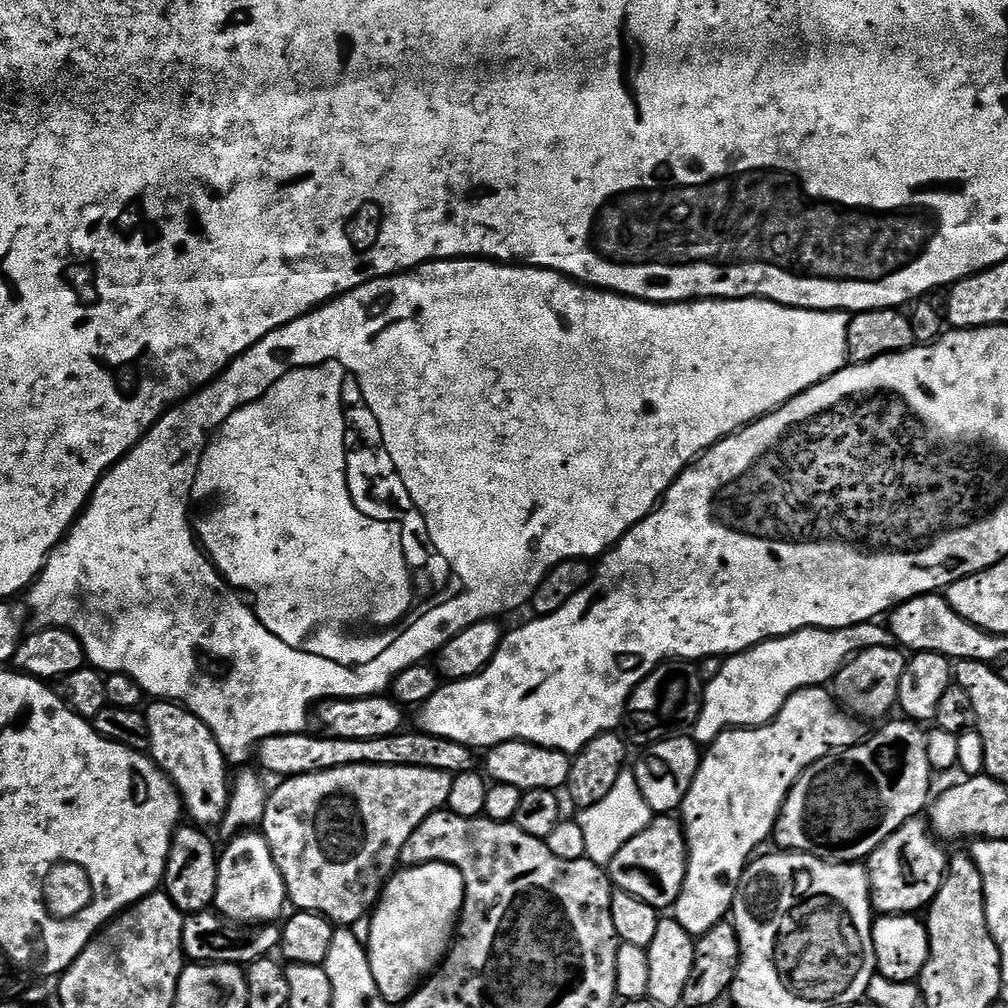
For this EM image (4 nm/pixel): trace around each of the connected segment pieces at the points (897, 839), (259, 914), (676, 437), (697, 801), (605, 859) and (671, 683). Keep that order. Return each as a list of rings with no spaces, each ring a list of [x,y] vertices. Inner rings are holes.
[[[917,818],[898,826],[866,861],[873,909],[880,916],[916,914],[927,909],[948,874],[950,856],[943,847],[927,819]]]
[[[263,831],[241,832],[223,845],[219,858],[215,911],[231,920],[233,924],[245,926],[268,926],[285,915],[284,904],[286,908],[289,903],[288,891],[274,862],[274,854],[270,854],[270,846]]]
[[[465,258],[465,259],[462,259],[462,260],[435,260],[435,261],[434,261],[434,262],[430,262],[430,263],[429,263],[429,264],[424,264],[424,265],[423,265],[423,266],[421,266],[421,268],[414,268],[414,269],[412,269],[412,271],[410,271],[410,272],[401,272],[401,273],[400,273],[400,275],[398,275],[398,276],[387,276],[387,277],[386,277],[386,278],[378,278],[378,279],[377,279],[377,280],[371,280],[371,281],[370,281],[370,282],[366,282],[366,283],[365,283],[365,284],[363,284],[363,285],[362,285],[362,286],[358,286],[358,287],[357,287],[357,288],[355,288],[355,289],[354,289],[354,290],[350,290],[350,291],[349,291],[349,292],[347,292],[347,293],[346,293],[346,294],[342,294],[342,295],[341,295],[341,296],[337,296],[337,297],[336,297],[336,299],[334,299],[334,300],[329,300],[329,301],[328,301],[328,303],[327,303],[327,304],[322,304],[322,305],[320,305],[320,307],[319,307],[319,308],[315,308],[315,309],[314,309],[314,311],[312,311],[312,312],[307,312],[307,313],[306,313],[306,314],[305,314],[305,316],[303,316],[303,317],[302,317],[302,318],[298,318],[298,319],[297,319],[297,320],[295,320],[295,321],[294,321],[294,322],[290,322],[290,323],[289,323],[289,324],[287,324],[287,325],[286,325],[286,326],[282,326],[282,327],[281,327],[281,328],[279,328],[279,329],[278,329],[278,330],[274,330],[274,331],[273,331],[273,332],[271,332],[271,333],[270,333],[270,334],[266,334],[266,338],[262,338],[262,339],[261,339],[261,340],[260,340],[260,341],[258,341],[258,342],[257,342],[257,344],[256,344],[256,345],[255,345],[255,346],[253,346],[253,348],[251,348],[251,349],[250,349],[250,350],[246,350],[246,351],[245,351],[245,352],[244,352],[244,353],[243,353],[243,354],[241,354],[241,356],[240,356],[240,357],[238,357],[238,359],[237,359],[237,360],[236,360],[236,361],[235,361],[235,362],[234,362],[234,363],[233,363],[233,364],[230,364],[230,365],[229,365],[229,366],[228,366],[228,369],[227,369],[227,370],[225,370],[225,372],[222,372],[222,373],[220,373],[220,375],[219,375],[219,376],[217,376],[217,377],[216,377],[216,379],[215,379],[215,380],[213,380],[213,381],[212,381],[212,383],[211,383],[211,384],[205,384],[205,385],[204,385],[204,387],[203,387],[203,388],[201,388],[201,389],[200,389],[200,391],[198,391],[198,392],[193,392],[193,393],[192,393],[192,395],[191,395],[191,396],[189,396],[189,397],[188,397],[188,399],[187,399],[187,400],[185,400],[185,401],[183,401],[183,402],[181,402],[181,403],[179,403],[179,404],[177,404],[177,405],[175,405],[175,406],[173,406],[173,407],[171,407],[171,408],[169,408],[169,409],[168,409],[168,411],[167,411],[167,412],[165,412],[165,413],[164,413],[164,415],[163,415],[163,416],[161,416],[161,417],[160,417],[160,420],[159,420],[159,421],[158,421],[158,423],[156,423],[156,424],[155,424],[155,426],[153,426],[153,428],[152,428],[152,429],[150,429],[150,430],[149,430],[149,432],[147,432],[147,433],[146,433],[146,435],[145,435],[145,436],[143,436],[143,438],[141,438],[141,439],[140,439],[140,442],[139,442],[139,444],[136,444],[136,445],[135,445],[135,446],[134,446],[134,447],[133,447],[133,448],[132,448],[132,449],[131,449],[131,450],[130,450],[130,451],[128,451],[128,453],[126,453],[126,454],[125,454],[125,455],[124,455],[124,457],[122,457],[122,459],[120,459],[120,461],[119,461],[119,462],[117,462],[117,464],[116,464],[116,465],[114,465],[114,467],[112,467],[112,469],[110,469],[110,470],[109,470],[109,471],[108,471],[108,472],[107,472],[107,473],[106,473],[106,474],[105,474],[105,476],[103,476],[103,478],[101,478],[101,479],[100,479],[100,481],[99,481],[99,482],[97,482],[97,484],[96,484],[96,489],[95,489],[95,490],[94,490],[94,491],[93,491],[93,492],[92,492],[92,497],[90,497],[90,498],[89,498],[89,500],[88,500],[88,507],[87,507],[87,508],[85,508],[85,509],[84,509],[84,511],[83,511],[83,512],[81,512],[81,514],[80,514],[80,516],[79,516],[79,517],[78,517],[78,519],[77,519],[77,520],[76,520],[76,522],[75,522],[75,524],[73,524],[73,525],[72,525],[72,527],[71,527],[71,528],[70,528],[70,529],[69,529],[69,533],[68,533],[68,535],[67,535],[67,536],[66,536],[66,537],[65,537],[65,538],[64,538],[64,539],[63,539],[63,540],[61,540],[61,541],[60,541],[60,544],[59,544],[59,546],[58,546],[58,547],[57,547],[57,548],[54,548],[54,549],[53,549],[53,550],[52,550],[52,555],[51,555],[51,557],[50,557],[50,564],[48,564],[48,565],[45,565],[45,568],[44,568],[44,571],[43,571],[43,572],[41,572],[41,573],[40,573],[40,575],[39,575],[39,577],[38,577],[38,579],[37,579],[37,580],[36,580],[36,581],[35,581],[35,583],[33,583],[33,584],[32,584],[32,585],[31,585],[31,587],[29,587],[29,588],[28,588],[28,589],[27,589],[27,592],[26,592],[26,597],[27,597],[27,596],[28,596],[28,608],[29,608],[29,610],[30,610],[30,611],[32,611],[32,616],[33,616],[33,618],[34,618],[34,619],[36,619],[36,620],[37,620],[37,622],[38,622],[38,623],[37,623],[37,625],[39,625],[39,627],[40,627],[40,628],[66,628],[66,629],[68,629],[68,631],[69,631],[69,632],[72,632],[72,633],[74,633],[74,634],[75,634],[75,635],[76,635],[76,637],[78,637],[78,639],[80,639],[80,641],[81,641],[81,642],[82,642],[82,650],[83,650],[83,651],[84,651],[84,658],[85,658],[85,661],[87,661],[87,663],[88,663],[88,664],[89,664],[89,665],[91,665],[91,667],[93,667],[93,668],[95,668],[95,669],[96,669],[96,671],[98,671],[98,672],[102,672],[102,673],[105,673],[105,674],[126,674],[126,675],[127,675],[127,676],[129,676],[129,677],[130,677],[130,678],[134,678],[134,682],[138,682],[138,686],[139,686],[139,687],[140,687],[140,688],[141,688],[141,689],[142,689],[142,690],[143,690],[143,691],[144,691],[144,695],[145,695],[145,697],[148,697],[148,698],[155,698],[155,699],[156,699],[156,700],[171,700],[171,701],[172,701],[172,703],[173,703],[173,704],[181,704],[181,706],[182,706],[182,707],[183,707],[183,708],[187,708],[187,709],[188,709],[188,711],[190,711],[190,712],[193,712],[193,713],[194,713],[194,714],[195,714],[195,715],[196,715],[196,717],[198,717],[198,718],[199,718],[199,719],[200,719],[200,720],[201,720],[201,721],[202,721],[202,722],[206,722],[206,726],[210,726],[210,734],[214,734],[214,738],[215,738],[215,739],[216,739],[216,741],[217,741],[217,742],[218,742],[218,746],[219,746],[219,747],[220,747],[220,749],[222,749],[222,750],[223,750],[223,752],[224,752],[224,758],[225,758],[225,760],[227,760],[227,761],[228,761],[228,763],[229,763],[229,765],[232,765],[232,766],[236,766],[236,764],[240,764],[240,763],[242,763],[242,762],[243,762],[243,760],[244,760],[244,759],[246,759],[246,758],[247,758],[247,756],[248,756],[248,755],[250,755],[250,757],[251,757],[251,756],[252,756],[252,755],[253,755],[253,752],[254,752],[254,749],[255,749],[255,748],[256,748],[256,747],[257,747],[257,745],[259,745],[259,744],[261,744],[261,742],[263,742],[263,740],[264,740],[264,739],[266,739],[266,738],[270,738],[270,737],[271,737],[271,736],[273,736],[273,733],[274,733],[274,728],[275,728],[275,731],[276,731],[276,732],[277,732],[277,733],[307,733],[307,732],[308,732],[308,731],[309,731],[309,728],[310,728],[310,726],[308,726],[308,716],[309,716],[309,720],[310,720],[310,713],[311,713],[311,712],[312,712],[312,711],[313,711],[313,708],[314,708],[314,706],[316,706],[316,705],[319,705],[319,704],[320,704],[320,703],[321,703],[321,702],[323,702],[323,701],[325,701],[325,700],[359,700],[359,699],[360,699],[360,697],[361,697],[361,696],[379,696],[379,695],[381,695],[381,693],[383,693],[383,692],[384,692],[384,691],[385,691],[385,689],[387,689],[387,688],[388,688],[388,687],[389,687],[389,685],[391,685],[391,683],[392,683],[392,681],[393,681],[393,680],[395,680],[395,679],[396,679],[396,676],[397,676],[397,675],[398,675],[398,674],[402,674],[402,670],[406,670],[406,669],[407,669],[407,668],[409,668],[409,667],[410,667],[410,666],[414,666],[414,665],[415,665],[415,664],[419,664],[419,663],[421,663],[421,662],[424,662],[424,661],[427,661],[427,660],[428,660],[428,659],[429,659],[429,658],[428,658],[428,657],[427,657],[427,656],[428,656],[428,655],[430,655],[430,656],[429,656],[429,657],[431,657],[431,656],[432,656],[432,655],[433,655],[433,653],[435,653],[435,652],[436,652],[436,651],[437,651],[437,650],[439,650],[439,649],[441,649],[441,648],[443,648],[443,647],[444,647],[444,644],[445,644],[445,643],[446,643],[446,642],[450,642],[450,638],[454,638],[454,637],[455,637],[455,636],[456,636],[456,635],[457,635],[457,634],[458,634],[458,633],[460,633],[460,631],[461,631],[461,630],[462,630],[462,629],[463,629],[463,628],[469,628],[469,627],[470,627],[470,626],[474,626],[474,625],[475,625],[475,624],[476,624],[476,623],[478,623],[478,622],[479,622],[479,621],[480,621],[480,620],[490,620],[490,619],[493,619],[493,618],[501,618],[501,617],[500,617],[500,616],[504,616],[504,615],[506,615],[506,614],[507,614],[507,612],[512,612],[512,611],[514,611],[514,610],[515,610],[515,608],[520,608],[520,607],[522,607],[522,606],[523,606],[523,604],[524,604],[524,607],[525,607],[525,605],[527,605],[527,604],[528,604],[528,603],[529,603],[529,601],[531,601],[531,599],[532,599],[532,592],[533,592],[533,591],[534,591],[534,590],[538,590],[538,586],[539,586],[539,585],[540,585],[540,583],[541,583],[541,582],[542,582],[542,578],[546,578],[546,574],[550,574],[550,570],[554,570],[554,566],[558,566],[558,565],[559,565],[559,564],[561,564],[561,563],[562,563],[562,562],[566,562],[566,561],[567,561],[567,560],[586,560],[586,561],[591,561],[591,560],[592,560],[592,559],[593,559],[593,557],[592,557],[592,556],[596,556],[596,557],[595,557],[595,558],[600,558],[600,557],[603,557],[603,555],[604,555],[604,553],[605,553],[605,552],[607,552],[607,551],[608,551],[608,549],[610,549],[610,548],[613,548],[613,547],[614,547],[614,546],[615,546],[615,544],[617,544],[617,543],[618,543],[618,542],[619,542],[619,540],[621,540],[621,539],[622,539],[622,538],[623,538],[623,537],[624,537],[624,536],[625,536],[625,535],[626,535],[626,533],[627,533],[627,532],[629,532],[629,531],[630,531],[630,529],[632,529],[632,527],[633,527],[633,526],[635,526],[635,524],[637,524],[637,523],[638,523],[638,522],[642,522],[642,521],[643,521],[643,520],[644,520],[644,519],[646,519],[646,518],[647,518],[647,517],[648,517],[648,515],[650,515],[650,514],[651,514],[651,512],[653,512],[653,511],[654,511],[654,509],[655,509],[655,507],[656,507],[656,505],[657,505],[657,504],[659,504],[659,503],[660,503],[660,501],[661,501],[661,500],[663,500],[663,499],[664,499],[664,496],[665,496],[665,494],[666,494],[666,493],[668,493],[668,487],[670,487],[670,486],[671,486],[671,484],[672,484],[672,483],[674,483],[674,481],[675,481],[675,480],[677,480],[677,479],[678,479],[678,478],[679,478],[679,477],[680,477],[680,476],[681,476],[681,475],[682,475],[682,473],[683,473],[683,472],[685,472],[685,471],[686,471],[686,469],[688,469],[688,465],[689,465],[689,464],[691,464],[691,463],[692,463],[692,461],[694,461],[694,460],[698,460],[698,459],[700,459],[700,457],[701,457],[701,456],[703,456],[703,455],[704,455],[704,453],[705,453],[705,452],[707,452],[707,451],[708,451],[708,449],[710,449],[710,448],[712,448],[712,447],[714,447],[714,445],[716,445],[716,444],[717,444],[717,442],[719,442],[719,440],[724,440],[724,439],[725,439],[725,438],[726,438],[726,437],[727,437],[727,436],[733,436],[733,434],[734,434],[734,433],[735,433],[735,432],[739,432],[739,431],[740,431],[740,429],[742,429],[742,428],[744,428],[744,427],[746,427],[746,426],[747,426],[747,424],[753,424],[753,423],[754,423],[754,422],[755,422],[755,420],[761,420],[761,419],[762,419],[762,418],[763,418],[763,416],[765,416],[765,415],[766,415],[766,414],[770,414],[770,413],[771,413],[771,412],[773,412],[773,411],[774,411],[774,410],[778,410],[778,409],[779,409],[779,408],[780,408],[780,407],[781,407],[781,406],[782,406],[782,405],[784,405],[784,404],[785,404],[785,403],[786,403],[786,402],[790,402],[790,401],[791,401],[791,400],[793,400],[793,398],[794,398],[794,397],[796,397],[796,396],[798,396],[798,395],[800,395],[800,394],[802,394],[802,393],[803,393],[803,392],[805,392],[805,391],[806,391],[806,390],[810,390],[810,389],[811,389],[811,388],[812,388],[812,387],[813,387],[813,386],[815,386],[815,385],[816,385],[816,384],[817,384],[817,383],[818,383],[818,382],[822,382],[822,381],[823,381],[823,380],[825,380],[825,379],[826,379],[826,378],[830,378],[830,377],[831,377],[831,376],[832,376],[832,375],[833,375],[833,374],[834,374],[834,373],[836,373],[836,372],[837,372],[837,371],[838,371],[838,370],[842,370],[842,369],[843,369],[843,368],[844,368],[844,367],[845,367],[845,366],[846,366],[846,365],[847,365],[847,364],[848,364],[848,363],[849,363],[849,358],[848,358],[848,331],[849,331],[849,330],[850,330],[850,322],[851,322],[851,321],[852,321],[852,316],[851,316],[851,315],[849,315],[849,313],[846,313],[846,312],[823,312],[823,311],[822,311],[822,310],[810,310],[810,309],[809,309],[809,308],[787,308],[787,306],[785,306],[785,305],[784,305],[784,304],[776,304],[776,303],[774,303],[774,302],[773,302],[773,301],[772,301],[772,300],[761,300],[761,299],[759,299],[759,298],[757,298],[757,299],[755,299],[755,300],[693,300],[693,301],[691,301],[691,302],[685,302],[685,303],[682,303],[682,304],[650,304],[650,303],[648,303],[648,301],[646,301],[646,300],[636,300],[636,299],[635,299],[635,298],[634,298],[634,297],[633,297],[633,296],[619,296],[619,294],[618,294],[618,293],[616,293],[616,292],[605,292],[605,291],[603,291],[603,290],[601,290],[601,289],[599,289],[599,288],[589,288],[589,287],[587,287],[587,286],[585,286],[585,285],[583,285],[583,284],[577,284],[577,283],[576,283],[576,281],[574,281],[574,280],[570,280],[570,279],[568,279],[568,277],[566,277],[566,276],[562,276],[562,275],[560,275],[560,273],[559,273],[559,272],[551,272],[551,271],[550,271],[550,270],[546,270],[546,269],[545,269],[545,268],[530,268],[530,267],[527,267],[527,266],[517,266],[517,265],[516,265],[516,264],[515,264],[515,263],[512,263],[512,262],[497,262],[497,261],[495,261],[495,260],[485,260],[485,259],[483,259],[483,258]]]
[[[821,686],[819,688],[803,688],[798,690],[786,702],[786,706],[782,706],[782,710],[773,718],[769,724],[764,724],[760,728],[733,728],[722,733],[713,744],[707,745],[706,751],[701,755],[700,765],[698,766],[698,774],[692,779],[690,790],[686,794],[683,804],[678,809],[679,819],[684,825],[684,840],[688,843],[688,869],[686,870],[686,878],[682,886],[682,894],[678,894],[676,903],[674,905],[674,919],[680,923],[682,930],[686,930],[694,937],[700,937],[706,934],[706,930],[710,930],[714,926],[725,923],[724,916],[733,911],[738,895],[738,889],[741,887],[744,880],[744,869],[748,867],[750,861],[753,859],[755,850],[759,844],[769,843],[770,837],[776,831],[776,819],[780,816],[782,806],[788,797],[788,791],[794,786],[796,779],[806,771],[806,769],[818,762],[822,758],[831,756],[833,752],[840,752],[844,748],[852,748],[855,744],[861,744],[866,739],[865,721],[847,713],[836,702],[835,696],[827,687]]]
[[[626,770],[614,782],[614,790],[602,798],[602,802],[594,802],[594,806],[579,809],[578,819],[582,826],[582,834],[586,837],[586,857],[596,864],[606,866],[634,838],[634,834],[642,834],[646,826],[654,818],[654,813],[646,798],[642,798],[642,790],[638,790],[636,773]]]
[[[665,662],[657,666],[632,691],[628,700],[622,721],[627,739],[644,750],[663,740],[691,733],[692,727],[698,722],[698,714],[704,701],[704,686],[705,681],[701,680],[699,667],[695,663]]]

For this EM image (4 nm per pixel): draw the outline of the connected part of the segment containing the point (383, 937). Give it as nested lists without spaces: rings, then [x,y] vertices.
[[[419,864],[413,868],[404,866],[392,873],[384,891],[371,913],[372,925],[367,945],[370,969],[382,998],[390,1006],[403,1005],[404,1001],[420,987],[422,981],[440,967],[452,947],[460,911],[464,909],[464,879],[449,864]]]

